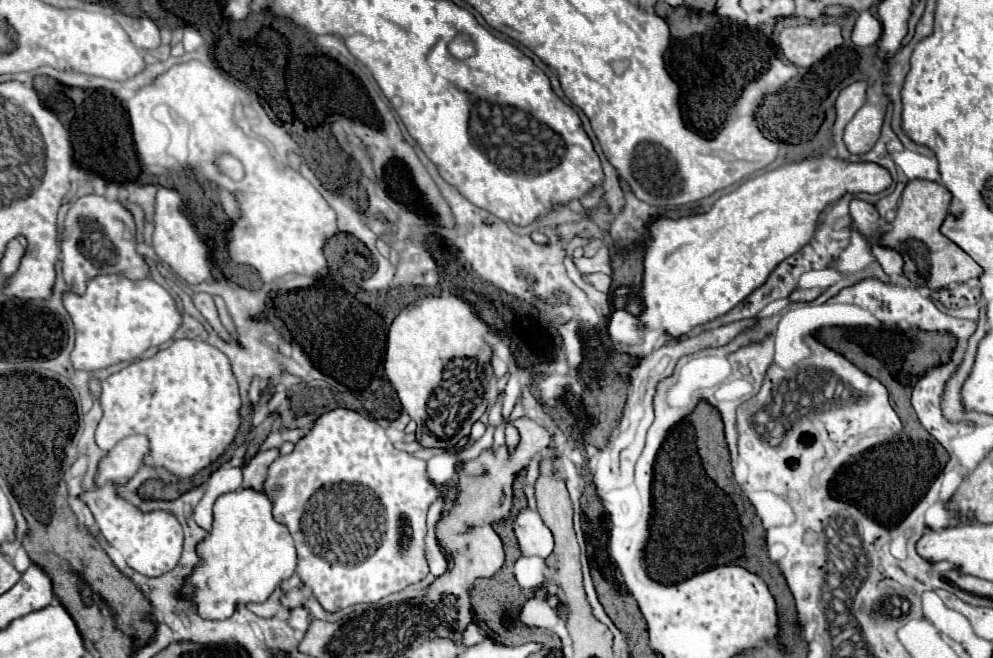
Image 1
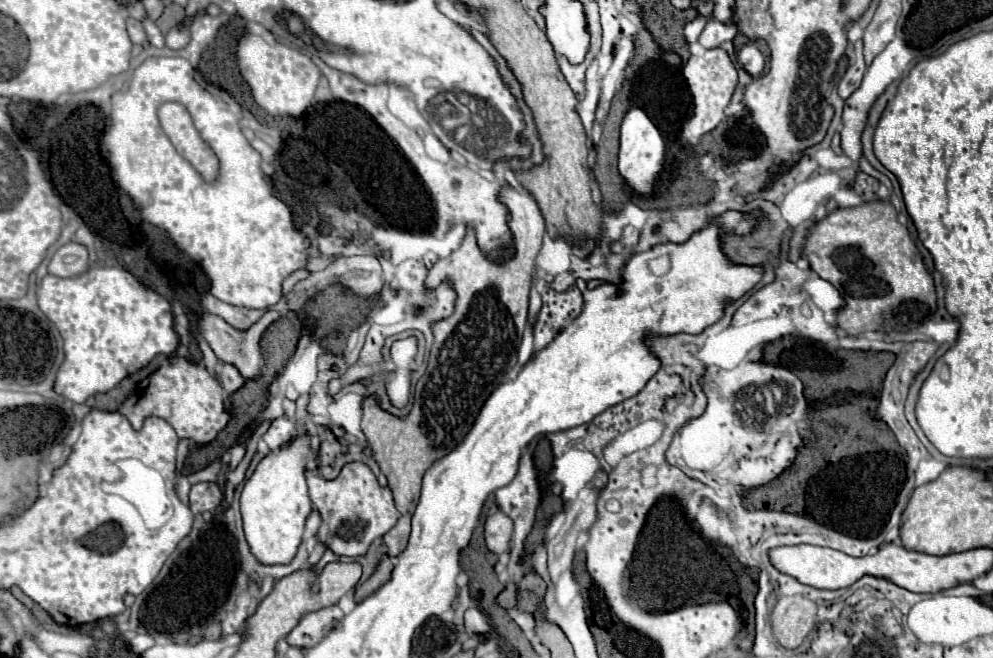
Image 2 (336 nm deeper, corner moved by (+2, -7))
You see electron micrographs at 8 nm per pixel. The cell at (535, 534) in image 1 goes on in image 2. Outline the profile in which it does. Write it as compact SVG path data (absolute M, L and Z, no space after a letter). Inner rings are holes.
M495 512L485 520L485 542L495 554L503 554L509 548L513 536L513 522L503 512Z

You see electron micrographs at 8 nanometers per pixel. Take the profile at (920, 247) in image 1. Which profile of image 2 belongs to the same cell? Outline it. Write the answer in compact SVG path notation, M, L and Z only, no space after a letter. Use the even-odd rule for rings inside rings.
M885 200L865 202L853 208L837 208L823 220L809 228L803 254L809 260L809 268L823 280L831 282L843 296L845 304L837 312L837 328L847 336L863 336L865 332L909 332L923 320L931 318L937 310L937 292L933 278L923 266L921 254L915 248L907 228L897 222L895 208Z

